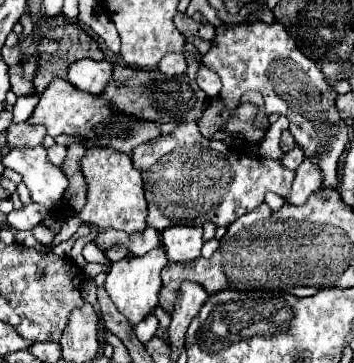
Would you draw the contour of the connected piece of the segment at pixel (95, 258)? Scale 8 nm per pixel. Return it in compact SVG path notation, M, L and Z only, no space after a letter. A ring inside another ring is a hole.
M87 242L87 244L85 244L83 256L85 256L87 262L99 262L99 264L105 264L105 266L111 264L111 260L107 258L107 254L105 254L103 250L99 250L95 242Z

